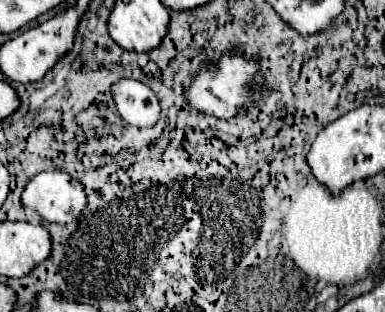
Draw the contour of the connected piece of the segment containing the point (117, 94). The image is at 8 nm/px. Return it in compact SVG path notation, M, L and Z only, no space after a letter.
M124 79L112 87L116 109L128 125L152 127L160 117L160 101L156 93L142 81Z

